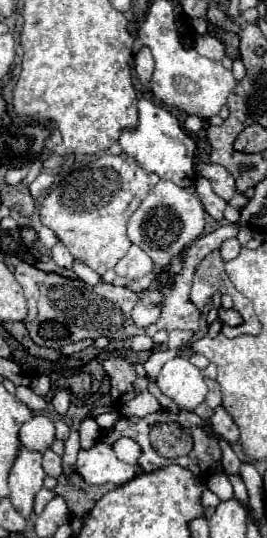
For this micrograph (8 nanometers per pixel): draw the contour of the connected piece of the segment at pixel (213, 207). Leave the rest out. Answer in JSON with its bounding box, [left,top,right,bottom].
[196,177,226,221]

